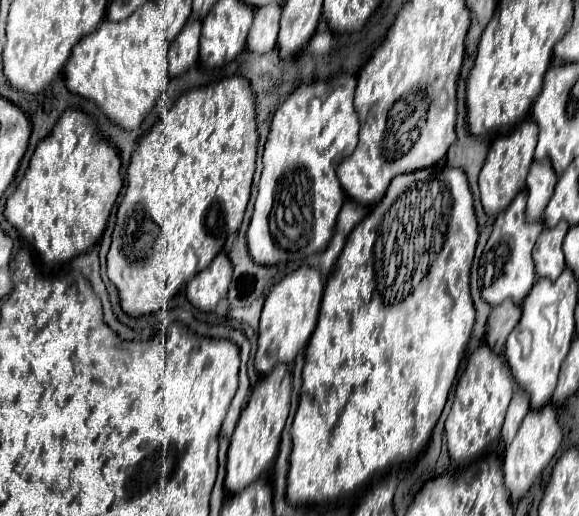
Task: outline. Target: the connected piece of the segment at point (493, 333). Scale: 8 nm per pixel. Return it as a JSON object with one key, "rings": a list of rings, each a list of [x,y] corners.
{"rings":[[[505,301],[497,307],[493,307],[491,315],[489,315],[489,325],[487,325],[487,345],[495,351],[495,353],[503,353],[505,341],[509,337],[509,333],[515,329],[515,325],[521,319],[521,305],[513,303],[513,301]]]}

